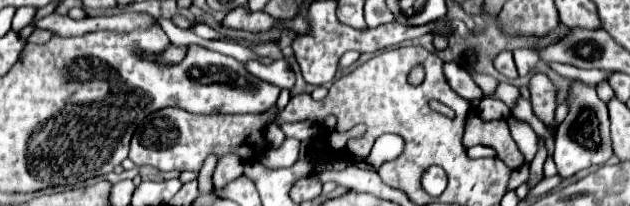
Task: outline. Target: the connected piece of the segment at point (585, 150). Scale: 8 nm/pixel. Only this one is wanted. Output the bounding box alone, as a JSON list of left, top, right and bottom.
[553,81,613,177]

